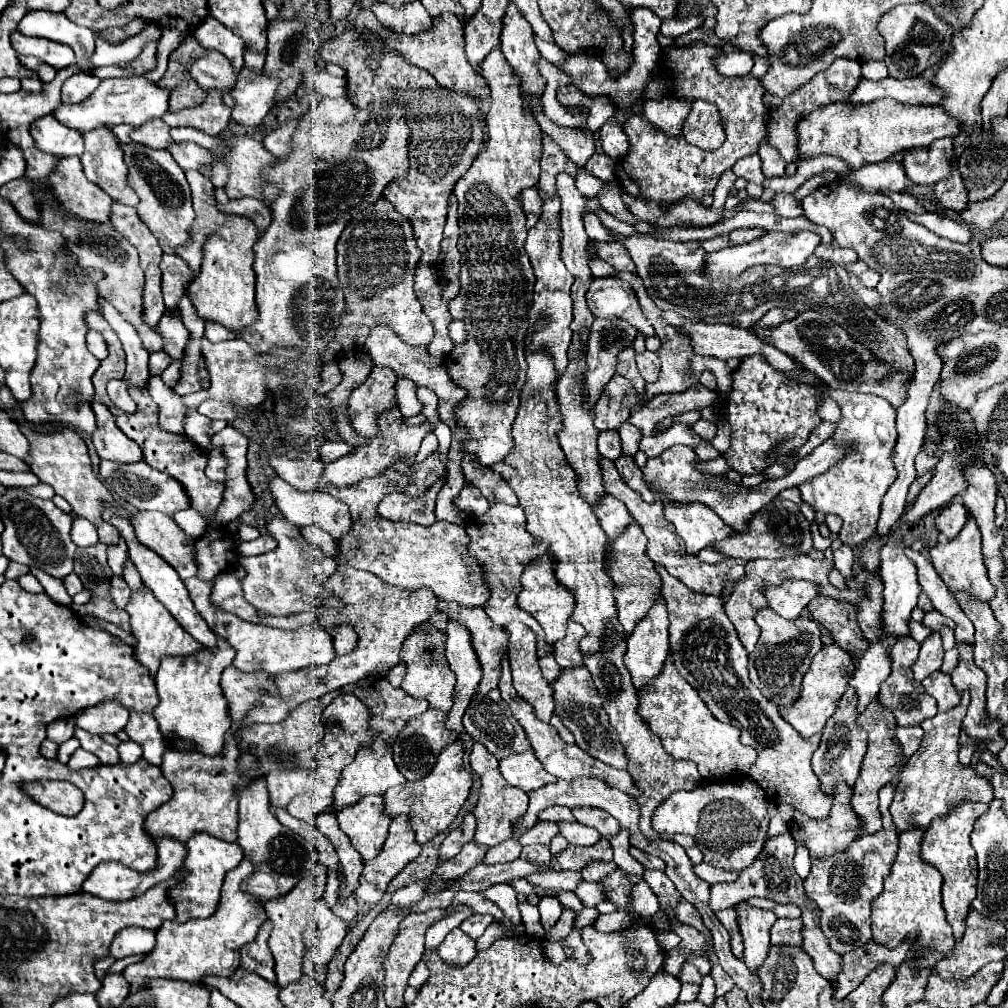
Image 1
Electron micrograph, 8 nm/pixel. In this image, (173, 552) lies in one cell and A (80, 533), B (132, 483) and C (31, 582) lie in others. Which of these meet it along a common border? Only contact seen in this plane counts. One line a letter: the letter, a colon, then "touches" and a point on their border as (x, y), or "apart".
A: apart
B: touches (153, 510)
C: apart

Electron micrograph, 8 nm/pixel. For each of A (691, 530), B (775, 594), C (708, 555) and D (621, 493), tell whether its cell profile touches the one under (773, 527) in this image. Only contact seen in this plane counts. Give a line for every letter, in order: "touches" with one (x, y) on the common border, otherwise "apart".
A: touches (722, 540)
B: apart
C: touches (717, 551)
D: touches (736, 557)

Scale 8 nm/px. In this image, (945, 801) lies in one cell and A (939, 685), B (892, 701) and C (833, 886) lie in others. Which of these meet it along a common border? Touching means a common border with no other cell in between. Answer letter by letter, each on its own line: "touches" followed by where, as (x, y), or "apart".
A: touches (952, 707)
B: touches (929, 717)
C: touches (890, 811)

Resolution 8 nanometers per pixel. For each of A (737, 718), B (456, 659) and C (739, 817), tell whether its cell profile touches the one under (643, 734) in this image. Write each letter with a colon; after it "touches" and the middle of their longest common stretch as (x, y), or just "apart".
A: apart
B: apart
C: touches (664, 801)

